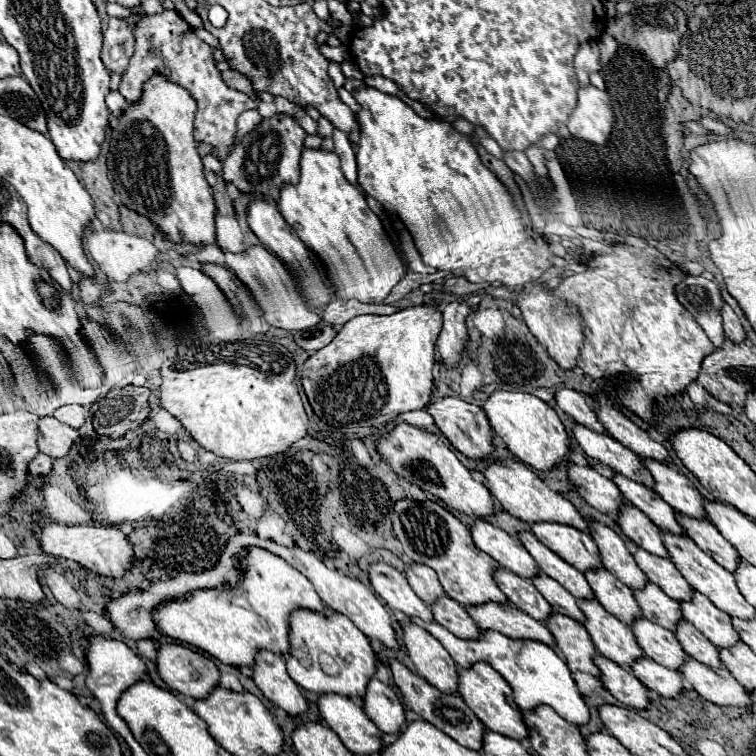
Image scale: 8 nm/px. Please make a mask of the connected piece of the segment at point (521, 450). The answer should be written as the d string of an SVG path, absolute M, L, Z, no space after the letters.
M494 392L482 406L492 430L506 442L508 450L536 470L552 470L568 454L568 434L558 414L540 398L524 392Z

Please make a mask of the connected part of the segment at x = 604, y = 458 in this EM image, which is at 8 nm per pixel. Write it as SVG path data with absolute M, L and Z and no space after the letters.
M574 424L572 434L576 438L576 442L580 444L580 448L594 460L600 460L602 464L610 466L614 472L620 472L622 476L644 484L648 488L652 488L654 480L652 476L644 470L640 458L628 450L626 446L622 446L618 440L614 440L608 434L602 432L594 432L582 424Z

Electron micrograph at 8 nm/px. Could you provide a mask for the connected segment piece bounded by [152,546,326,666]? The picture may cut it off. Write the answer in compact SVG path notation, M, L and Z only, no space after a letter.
M256 546L246 548L244 556L240 558L240 568L244 572L242 572L242 580L238 584L222 584L220 588L204 588L204 590L192 592L186 598L172 598L172 600L158 604L152 612L158 630L178 642L186 642L186 644L192 644L192 646L208 652L210 656L218 658L222 664L232 664L232 666L240 666L240 664L252 666L254 654L260 648L272 650L276 654L288 654L288 616L290 616L290 612L294 608L308 608L308 610L324 612L326 606L322 604L320 596L316 594L314 586L310 584L310 580L304 574L300 574L286 560L282 560L280 556L276 556L264 548L256 548Z

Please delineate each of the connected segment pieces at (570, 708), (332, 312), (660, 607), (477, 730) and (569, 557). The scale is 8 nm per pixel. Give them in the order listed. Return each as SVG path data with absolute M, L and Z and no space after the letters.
M412 618L412 622L428 630L450 652L450 656L460 668L468 668L478 660L486 660L490 666L494 666L510 684L514 692L514 702L520 710L532 710L538 704L548 704L570 724L586 724L590 720L588 706L584 704L566 662L548 644L536 640L514 640L494 630L482 630L476 640L462 640L438 622L424 622L420 618Z
M332 298L330 304L322 310L322 320L334 326L344 326L350 318L360 314L394 314L398 308L390 304L362 304L358 300Z
M648 582L644 588L634 590L634 598L642 610L642 616L646 616L648 620L674 630L678 620L682 618L680 614L680 604L676 600L672 600L670 596L666 596L656 584Z
M390 658L388 664L390 664L390 672L392 672L392 678L394 678L394 684L400 688L400 692L404 696L404 702L408 704L410 710L414 710L426 722L434 724L438 730L448 734L458 744L462 744L462 746L466 746L470 750L482 748L484 724L476 718L476 714L466 706L466 702L458 694L446 694L446 692L438 690L436 686L428 684L424 678L420 678L418 674L414 674L410 668L406 668L402 662L398 662L394 658Z
M534 522L530 530L544 546L548 546L576 570L586 572L590 568L602 566L598 548L588 532L558 522Z

